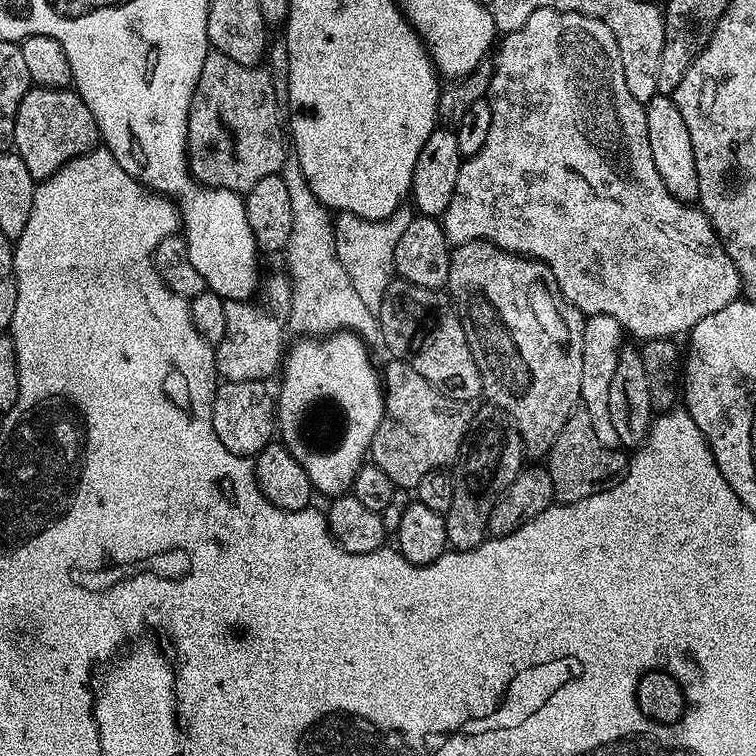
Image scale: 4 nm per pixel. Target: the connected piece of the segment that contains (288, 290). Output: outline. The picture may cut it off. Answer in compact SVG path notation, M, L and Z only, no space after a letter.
M287 275L267 277L262 288L262 296L265 296L264 304L256 304L252 300L226 300L226 334L216 349L216 374L221 381L250 382L251 380L267 381L268 376L275 377L286 355L286 343L284 344L284 332L286 333L286 305L292 299L292 281Z

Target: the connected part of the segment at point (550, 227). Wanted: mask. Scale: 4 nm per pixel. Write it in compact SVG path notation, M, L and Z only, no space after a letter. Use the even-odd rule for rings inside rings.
M543 8L534 10L534 14L530 14L530 18L526 18L526 22L518 30L507 33L499 41L495 56L486 97L492 115L490 134L486 134L486 143L482 145L482 150L467 157L458 170L454 198L450 198L450 206L442 217L449 245L487 240L489 244L496 244L507 252L539 260L554 274L560 287L560 295L577 312L588 318L614 318L627 335L629 332L639 342L680 338L680 335L683 337L691 333L692 327L702 322L702 318L710 318L710 314L718 314L722 306L733 304L742 292L738 270L726 254L724 244L716 236L706 214L699 207L683 204L678 198L674 198L674 194L666 190L662 178L658 178L654 157L650 154L650 138L646 134L645 105L639 104L634 94L626 90L626 78L622 74L622 62L618 54L618 42L614 42L614 34L610 34L610 30L602 26L602 22L589 16Z

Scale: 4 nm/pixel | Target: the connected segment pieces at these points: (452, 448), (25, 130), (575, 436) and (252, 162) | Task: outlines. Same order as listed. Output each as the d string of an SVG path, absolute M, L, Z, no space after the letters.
M407 360L387 361L388 365L382 368L382 387L384 390L384 417L378 426L378 430L372 439L370 449L370 460L390 478L390 482L395 484L397 489L415 489L418 482L431 472L439 472L447 469L460 455L460 448L463 446L470 427L470 412L461 401L446 398L414 366Z
M29 87L18 106L12 144L22 162L26 162L26 170L30 170L33 180L39 182L50 178L66 162L91 152L100 143L98 122L94 122L90 106L86 106L74 90Z
M578 406L570 414L566 426L558 434L554 446L546 457L546 467L550 482L554 482L554 497L561 504L573 504L582 498L590 498L616 483L628 470L629 457L623 451L607 448L598 442L590 414L583 406Z
M209 51L206 62L202 62L202 74L198 74L198 86L194 86L188 111L188 155L189 172L196 183L206 188L247 194L262 178L283 173L284 161L289 159L290 152L286 147L282 104L280 108L276 101L276 84L264 66L242 66L242 62L226 58L226 54Z

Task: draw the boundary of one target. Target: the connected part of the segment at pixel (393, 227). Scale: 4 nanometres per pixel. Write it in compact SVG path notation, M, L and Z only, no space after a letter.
M401 206L389 220L367 220L357 216L340 214L335 217L336 253L338 262L342 262L342 270L346 270L358 298L362 298L365 306L379 313L382 297L386 294L386 286L394 279L394 246L398 246L398 238L402 238L402 230L412 221L413 213Z

